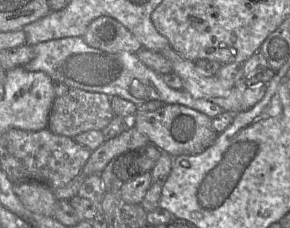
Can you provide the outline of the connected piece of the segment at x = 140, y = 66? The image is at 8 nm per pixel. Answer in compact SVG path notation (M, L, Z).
M65 37L48 40L32 46L34 58L24 66L29 71L46 73L53 83L62 83L69 88L88 92L105 93L109 97L118 96L136 105L156 100L164 104L181 104L195 109L210 118L214 118L225 110L219 105L203 99L195 98L186 90L169 87L162 75L143 64L137 54L120 51L109 53L89 46L83 37Z

